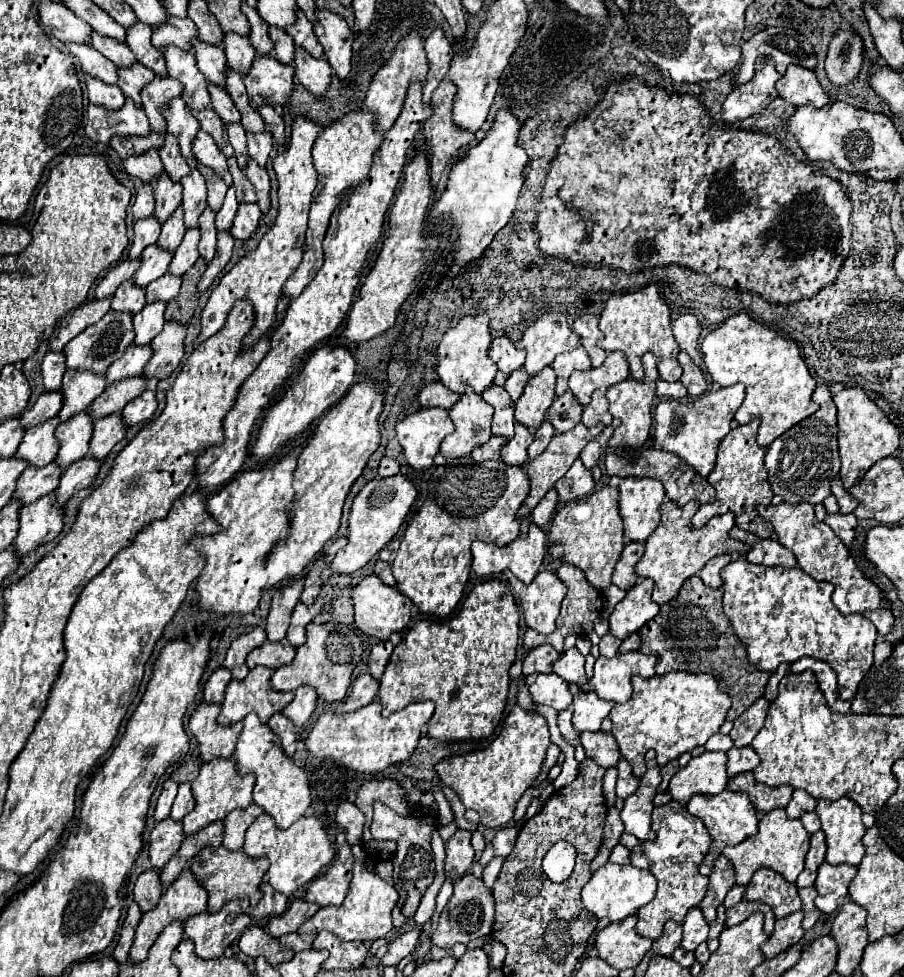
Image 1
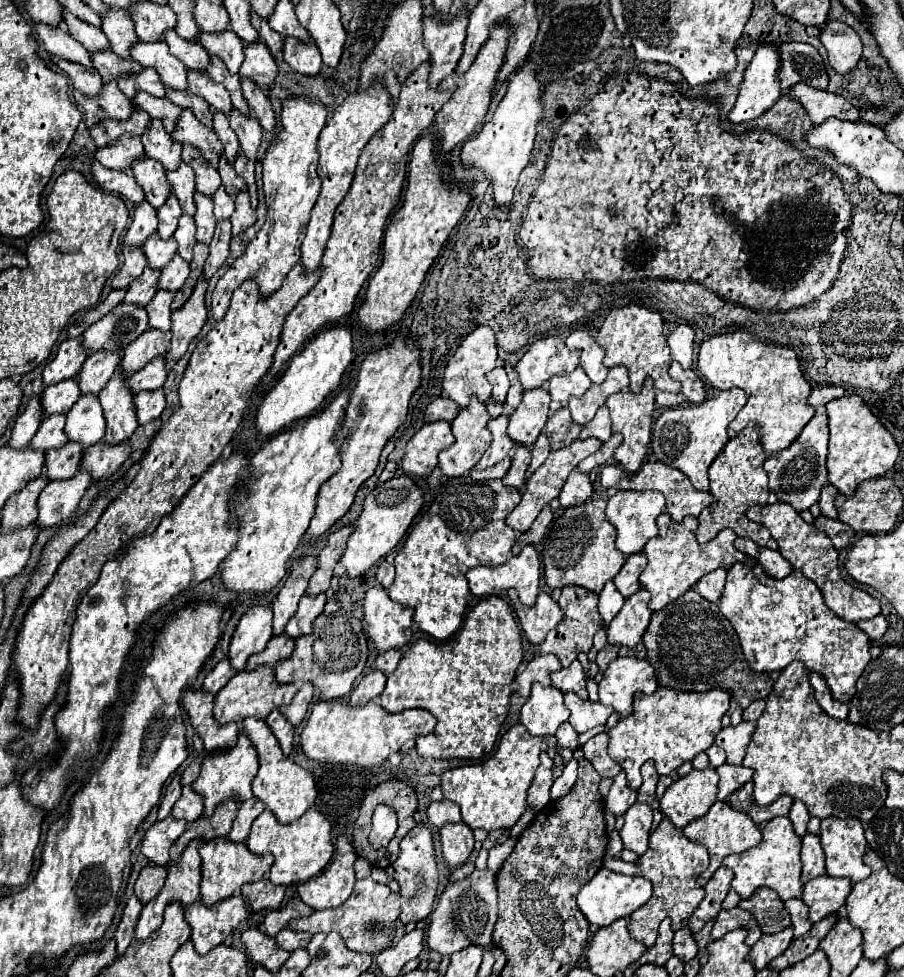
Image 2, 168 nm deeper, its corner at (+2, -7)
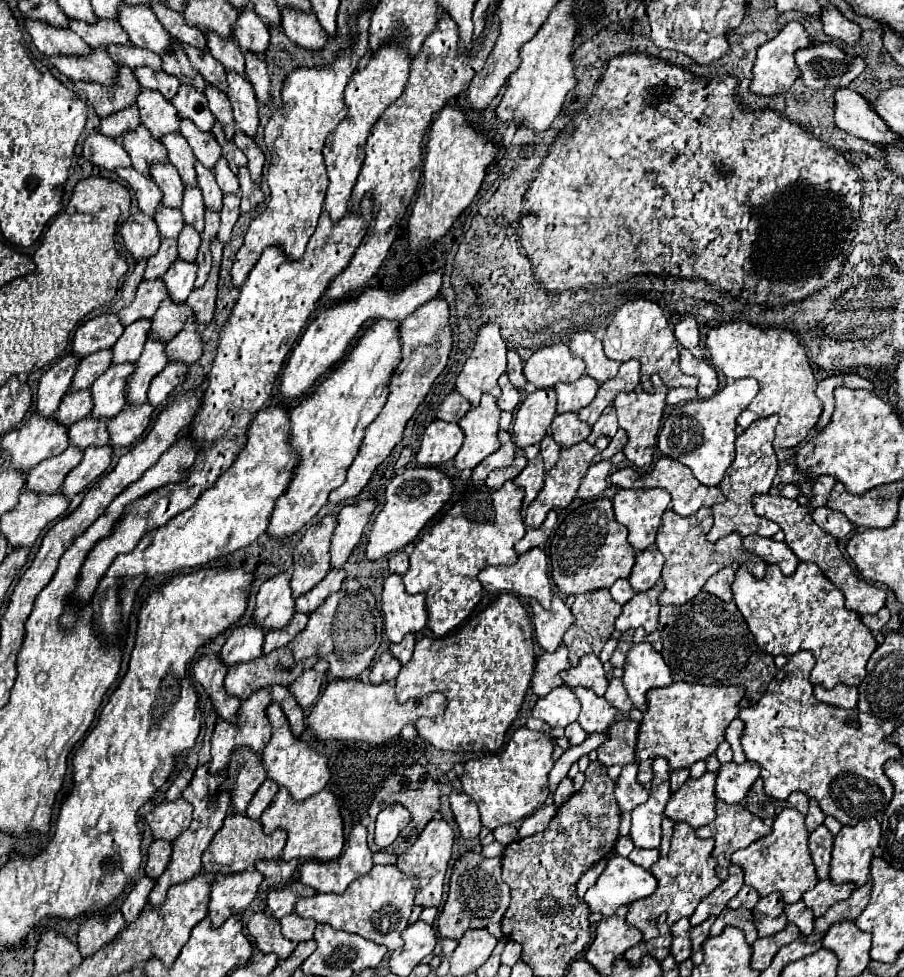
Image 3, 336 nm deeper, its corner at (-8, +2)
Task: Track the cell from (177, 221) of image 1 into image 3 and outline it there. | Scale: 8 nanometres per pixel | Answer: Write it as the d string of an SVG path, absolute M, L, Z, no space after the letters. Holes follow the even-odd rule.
M171 162L151 164L151 178L157 182L157 186L163 192L163 204L171 206L171 208L179 208L185 186L183 186L175 166L171 166Z

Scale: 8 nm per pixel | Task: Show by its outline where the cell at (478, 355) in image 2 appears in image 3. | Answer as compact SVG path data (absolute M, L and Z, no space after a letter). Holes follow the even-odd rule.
M481 326L473 354L457 376L457 392L465 396L471 406L477 406L481 394L485 392L499 398L501 390L497 386L497 378L505 372L505 352L507 348L499 334L499 326Z

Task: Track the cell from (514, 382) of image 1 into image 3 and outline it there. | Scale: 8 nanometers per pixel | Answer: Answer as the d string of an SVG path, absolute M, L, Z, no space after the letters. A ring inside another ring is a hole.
M509 350L507 352L507 376L513 382L513 386L519 388L519 390L523 390L525 384L527 384L527 380L523 378L523 372L521 370L523 370L523 364L521 364L519 354L515 350Z

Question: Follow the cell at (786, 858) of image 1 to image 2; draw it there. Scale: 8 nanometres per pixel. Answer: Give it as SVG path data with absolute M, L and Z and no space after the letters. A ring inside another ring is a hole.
M775 817L775 819L767 821L765 827L761 829L761 833L763 833L761 843L757 843L755 847L747 849L743 853L727 855L723 859L723 865L735 873L735 879L731 883L733 891L737 891L743 899L749 899L757 887L769 887L769 889L777 891L783 901L801 897L801 891L803 891L801 857L799 857L801 837L793 831L793 825L787 817Z

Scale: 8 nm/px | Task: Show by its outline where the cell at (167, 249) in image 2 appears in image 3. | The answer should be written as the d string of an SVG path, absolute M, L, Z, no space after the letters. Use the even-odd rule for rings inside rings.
M163 204L157 206L155 222L157 222L159 232L161 232L163 238L177 238L177 236L179 236L179 230L185 226L185 220L183 220L181 210L177 210L177 208L167 208L167 206L163 206Z

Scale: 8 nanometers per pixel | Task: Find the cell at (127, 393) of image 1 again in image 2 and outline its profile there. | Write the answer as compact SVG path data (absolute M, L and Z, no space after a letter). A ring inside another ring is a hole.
M157 357L153 361L149 361L141 371L137 371L135 375L131 375L127 379L129 389L133 391L133 395L141 393L141 391L153 391L159 389L163 385L163 381L167 379L167 365L163 357Z

